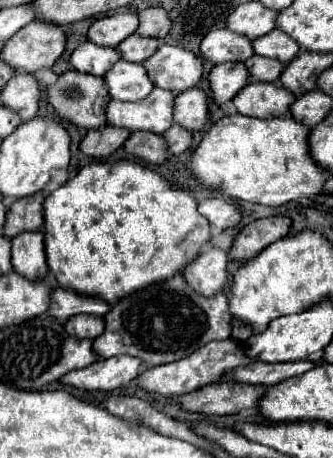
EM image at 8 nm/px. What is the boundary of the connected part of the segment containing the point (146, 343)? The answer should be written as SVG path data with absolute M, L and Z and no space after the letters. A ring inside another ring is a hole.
M175 275L173 279L151 285L129 295L127 299L121 299L105 315L105 331L93 341L93 351L99 359L131 355L141 359L147 367L173 363L185 359L209 341L231 337L227 317L229 309L225 293L203 297L195 293L181 275ZM173 319L177 319L177 325L173 323Z

